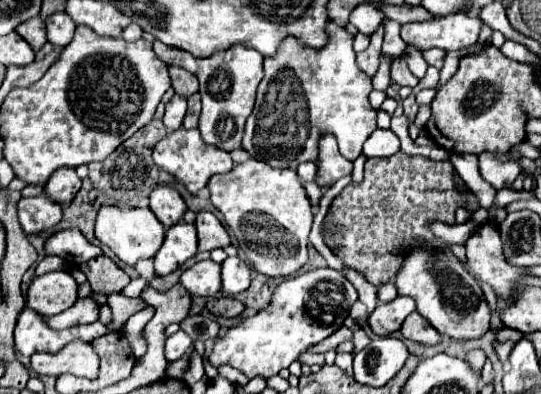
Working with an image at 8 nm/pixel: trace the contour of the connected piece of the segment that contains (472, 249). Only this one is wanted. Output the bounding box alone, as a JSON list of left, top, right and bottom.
[465,222,525,298]

